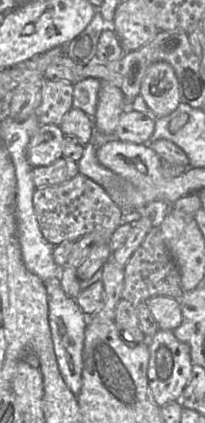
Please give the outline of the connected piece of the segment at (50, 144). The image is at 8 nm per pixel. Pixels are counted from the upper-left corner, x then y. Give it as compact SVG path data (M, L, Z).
M55 124L41 125L31 138L27 148L27 160L31 166L48 166L63 157L65 134Z

